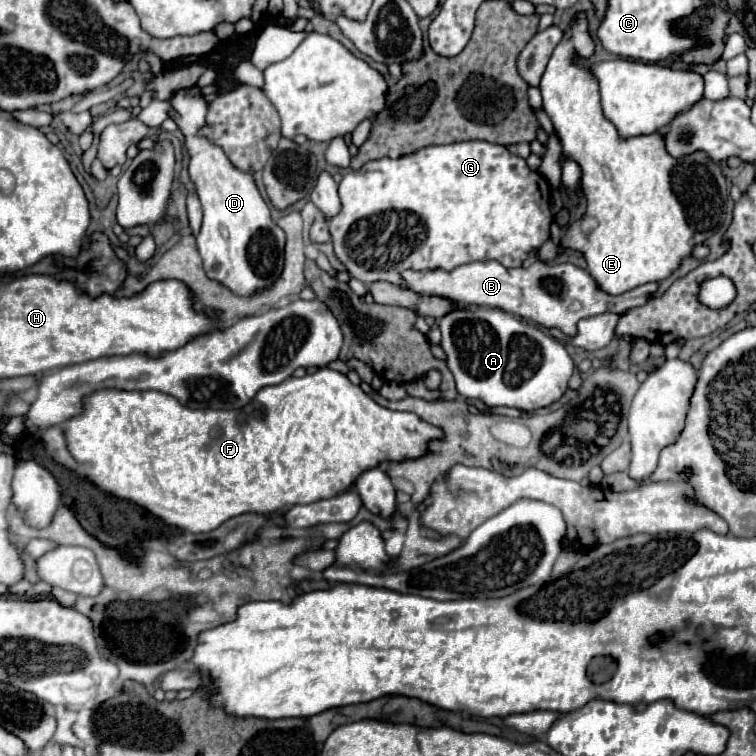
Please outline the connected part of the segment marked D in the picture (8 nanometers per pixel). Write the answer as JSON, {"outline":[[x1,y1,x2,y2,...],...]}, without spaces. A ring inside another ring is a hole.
{"outline":[[198,87,176,93,170,103,172,109,178,111,178,117,170,117,178,123,186,137,186,147,190,155,188,171,204,209,204,219,200,233,196,235,196,245,202,255,208,279,214,279,220,285,228,287,234,295,244,297,272,287,284,269,286,235,272,221,270,209,262,199,252,173,238,171,228,161,228,157,224,157,224,151,220,147,208,145,208,141,198,135,198,129,204,125,204,113,208,111,208,105,202,99]]}

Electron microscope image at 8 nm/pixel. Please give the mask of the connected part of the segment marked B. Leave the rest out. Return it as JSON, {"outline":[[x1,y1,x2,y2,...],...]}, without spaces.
{"outline":[[474,261,460,265,452,271,432,269,432,271,414,271,406,269,400,273,404,287,414,291,416,295,426,297,442,297,452,301,454,305,478,305,478,307,492,307,504,309,518,317,530,319,546,329,560,329,568,335,576,333,576,323,582,317,594,317,606,311,612,313,626,313,628,309,644,305,658,289,658,283,640,285,620,297,608,297,608,293,600,293,596,283,588,273,572,263,548,265,544,261,536,261,530,267,504,267,498,261]]}

